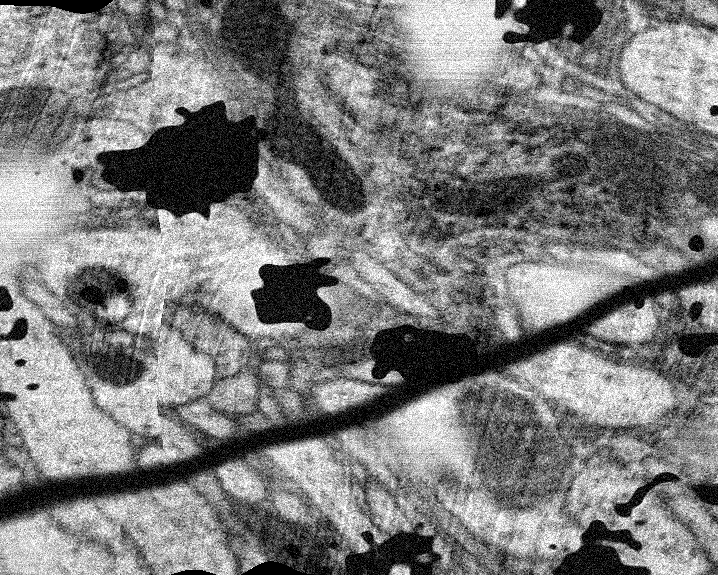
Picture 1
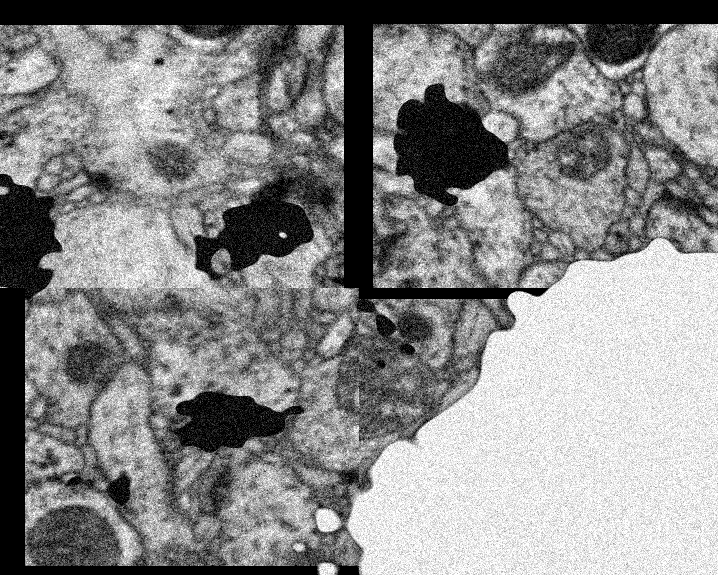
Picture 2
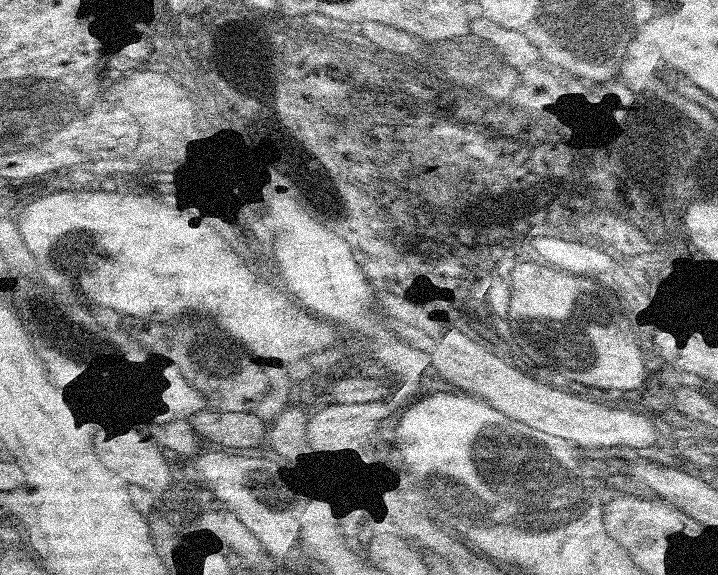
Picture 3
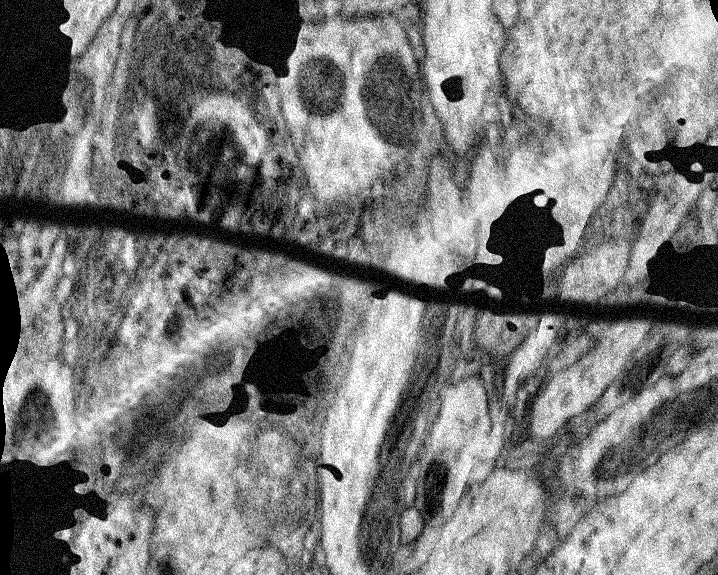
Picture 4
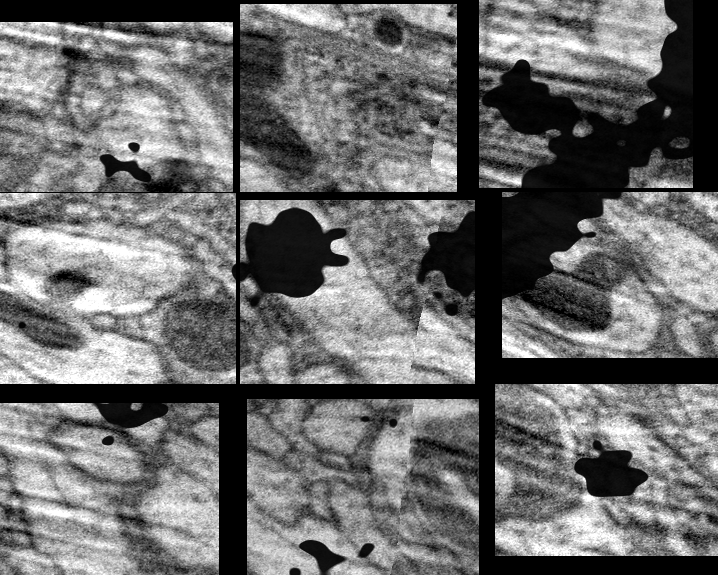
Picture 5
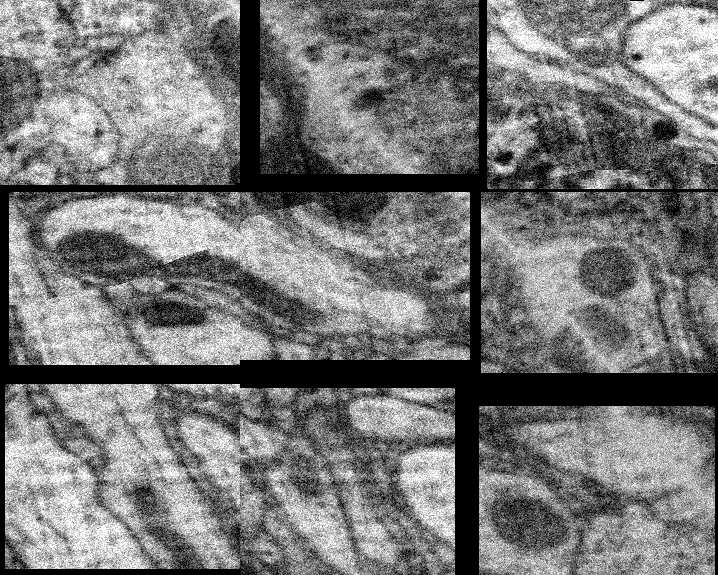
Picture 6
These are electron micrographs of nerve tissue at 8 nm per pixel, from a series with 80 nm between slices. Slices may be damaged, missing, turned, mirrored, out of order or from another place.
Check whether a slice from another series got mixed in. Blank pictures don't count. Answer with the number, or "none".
2

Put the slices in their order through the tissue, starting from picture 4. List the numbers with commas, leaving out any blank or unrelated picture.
4, 6, 1, 3, 5

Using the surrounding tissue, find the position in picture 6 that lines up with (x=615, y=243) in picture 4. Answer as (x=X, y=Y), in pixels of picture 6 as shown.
(x=391, y=538)

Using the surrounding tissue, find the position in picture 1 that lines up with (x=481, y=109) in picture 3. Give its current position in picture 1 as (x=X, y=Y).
(x=492, y=96)

